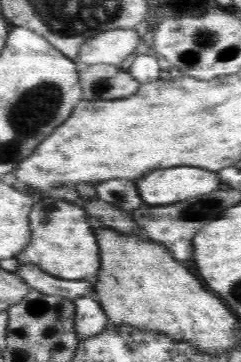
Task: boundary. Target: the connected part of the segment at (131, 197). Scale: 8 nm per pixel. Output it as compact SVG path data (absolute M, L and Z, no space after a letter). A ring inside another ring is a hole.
M109 180L97 186L97 196L103 202L119 206L123 212L133 212L143 207L145 203L140 200L136 192L135 180Z

